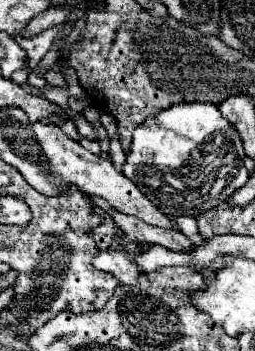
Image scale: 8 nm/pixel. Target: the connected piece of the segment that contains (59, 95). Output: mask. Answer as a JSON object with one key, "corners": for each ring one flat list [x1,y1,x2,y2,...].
{"corners":[[27,82,22,85,22,88,29,94,33,93,33,95,45,97,49,101,55,103,59,107,61,107,69,116,75,117,80,113,72,111,68,106,68,97,69,94,66,89,60,87,50,87,49,92,42,92,40,89,35,89]]}

